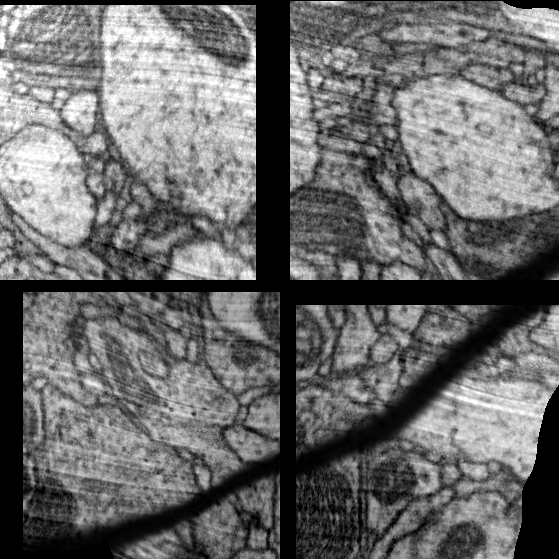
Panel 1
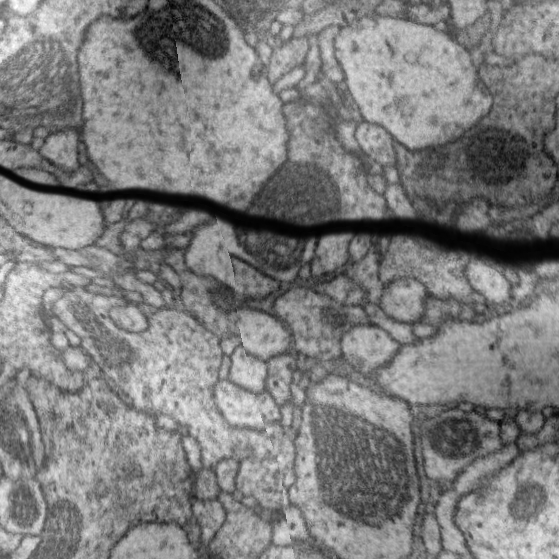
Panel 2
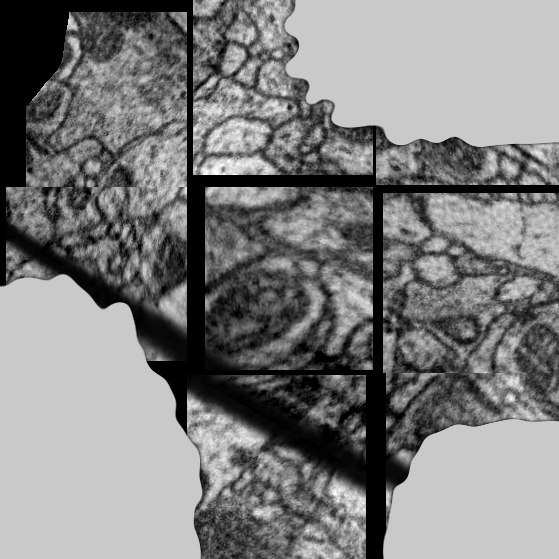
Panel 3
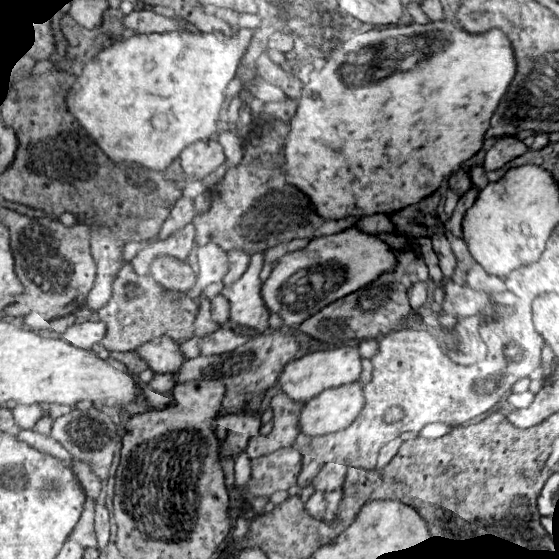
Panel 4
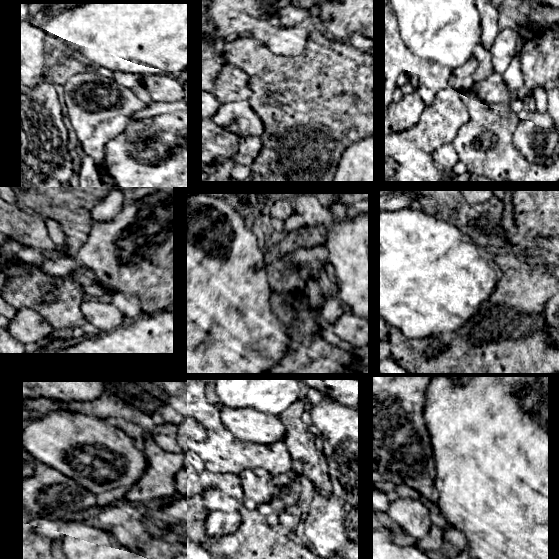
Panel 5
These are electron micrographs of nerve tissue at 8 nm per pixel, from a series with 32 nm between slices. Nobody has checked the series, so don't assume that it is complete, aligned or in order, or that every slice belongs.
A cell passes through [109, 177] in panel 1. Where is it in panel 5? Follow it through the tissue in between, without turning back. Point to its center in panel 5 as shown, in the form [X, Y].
[455, 542]

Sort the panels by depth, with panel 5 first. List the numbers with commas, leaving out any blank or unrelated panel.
5, 4, 3, 2, 1

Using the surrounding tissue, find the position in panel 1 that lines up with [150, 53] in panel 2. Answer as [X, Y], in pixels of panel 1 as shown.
[174, 21]

